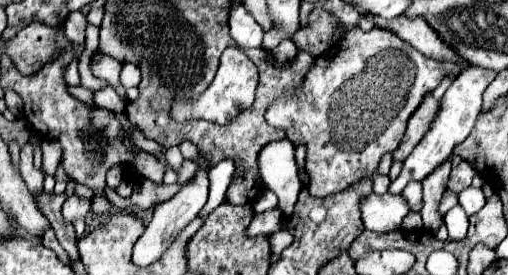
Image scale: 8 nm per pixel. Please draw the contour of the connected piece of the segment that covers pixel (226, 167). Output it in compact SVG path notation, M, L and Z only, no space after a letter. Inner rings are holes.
M230 161L218 163L216 167L210 169L210 173L208 173L208 177L210 177L210 195L208 195L206 205L198 213L200 219L206 219L208 213L212 213L224 201L232 175L234 175L234 163L230 163Z

